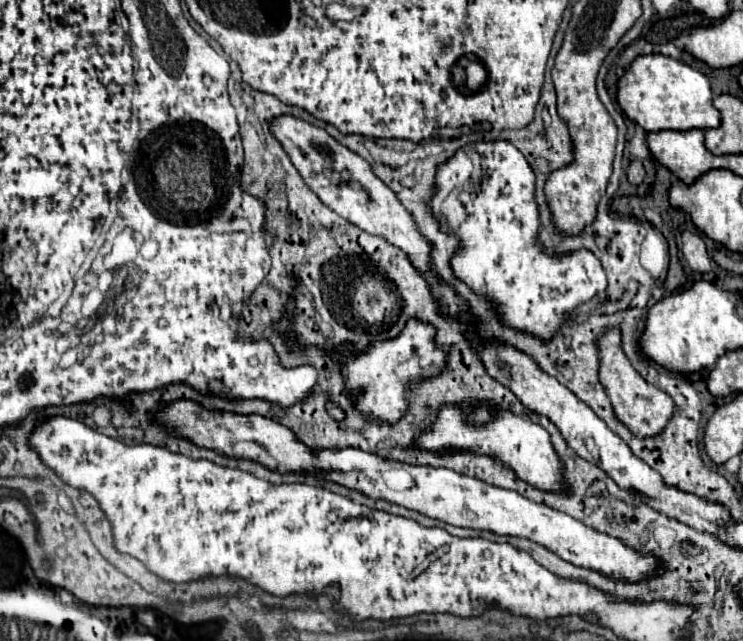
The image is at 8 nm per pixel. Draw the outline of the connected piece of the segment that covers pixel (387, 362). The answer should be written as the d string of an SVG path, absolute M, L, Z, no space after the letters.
M410 319L404 327L404 331L400 333L400 337L396 339L388 339L388 341L378 341L372 343L368 353L362 353L358 357L346 357L344 363L344 379L346 385L358 393L358 409L362 413L366 413L368 417L378 417L382 421L388 423L396 423L400 419L400 415L406 409L406 401L404 401L404 393L406 387L398 387L398 377L396 377L396 369L402 361L414 357L418 351L422 355L438 355L438 359L444 359L444 353L434 345L434 327L420 323L416 319Z

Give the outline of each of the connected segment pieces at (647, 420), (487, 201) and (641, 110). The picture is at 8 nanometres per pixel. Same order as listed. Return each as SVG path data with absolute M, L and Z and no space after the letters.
M610 329L598 337L598 357L600 357L598 377L600 377L600 383L606 391L606 395L612 401L616 417L638 437L650 437L650 435L660 433L664 429L664 425L668 423L668 419L672 417L672 413L676 411L674 401L670 399L668 393L660 391L654 385L648 385L636 373L636 369L630 365L630 361L626 359L626 355L620 347L618 329Z
M478 143L476 151L490 153L490 169L476 193L458 196L468 213L468 221L456 229L460 251L452 259L454 275L476 293L494 299L498 303L496 311L508 327L550 339L570 309L606 289L606 275L600 261L586 249L566 257L550 257L536 243L540 221L534 201L534 173L512 143Z
M640 55L618 81L618 105L644 131L714 129L720 113L712 105L710 81L700 71L664 55Z

